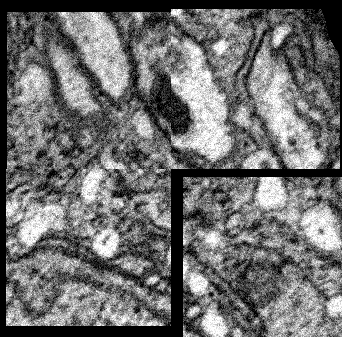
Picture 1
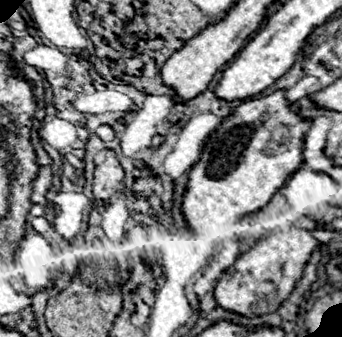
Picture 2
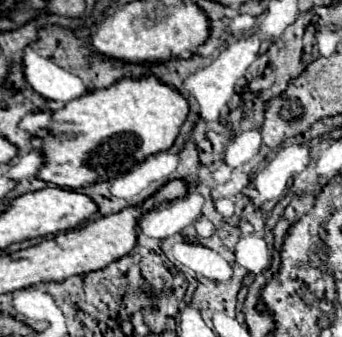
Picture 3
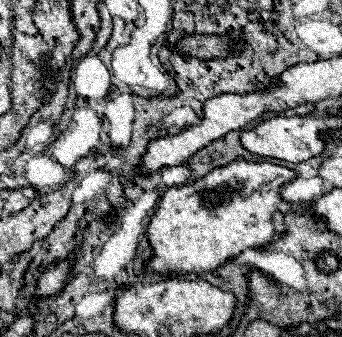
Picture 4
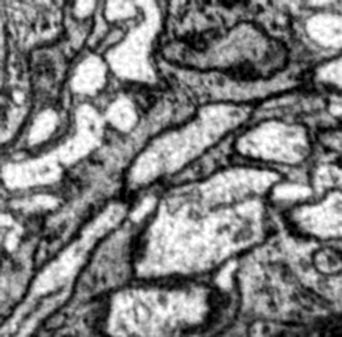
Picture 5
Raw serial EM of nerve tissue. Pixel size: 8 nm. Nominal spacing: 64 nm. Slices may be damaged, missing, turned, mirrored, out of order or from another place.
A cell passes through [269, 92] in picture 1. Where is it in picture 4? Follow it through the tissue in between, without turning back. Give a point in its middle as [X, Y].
[169, 314]

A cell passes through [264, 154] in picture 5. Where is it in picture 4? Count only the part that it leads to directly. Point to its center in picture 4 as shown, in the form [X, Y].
[294, 139]

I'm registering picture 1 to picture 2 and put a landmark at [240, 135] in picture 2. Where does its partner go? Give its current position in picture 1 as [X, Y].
[168, 98]

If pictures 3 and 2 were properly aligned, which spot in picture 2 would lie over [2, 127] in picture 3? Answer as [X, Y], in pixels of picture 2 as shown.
[333, 126]

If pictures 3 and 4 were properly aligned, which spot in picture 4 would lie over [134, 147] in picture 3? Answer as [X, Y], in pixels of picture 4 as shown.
[206, 193]

